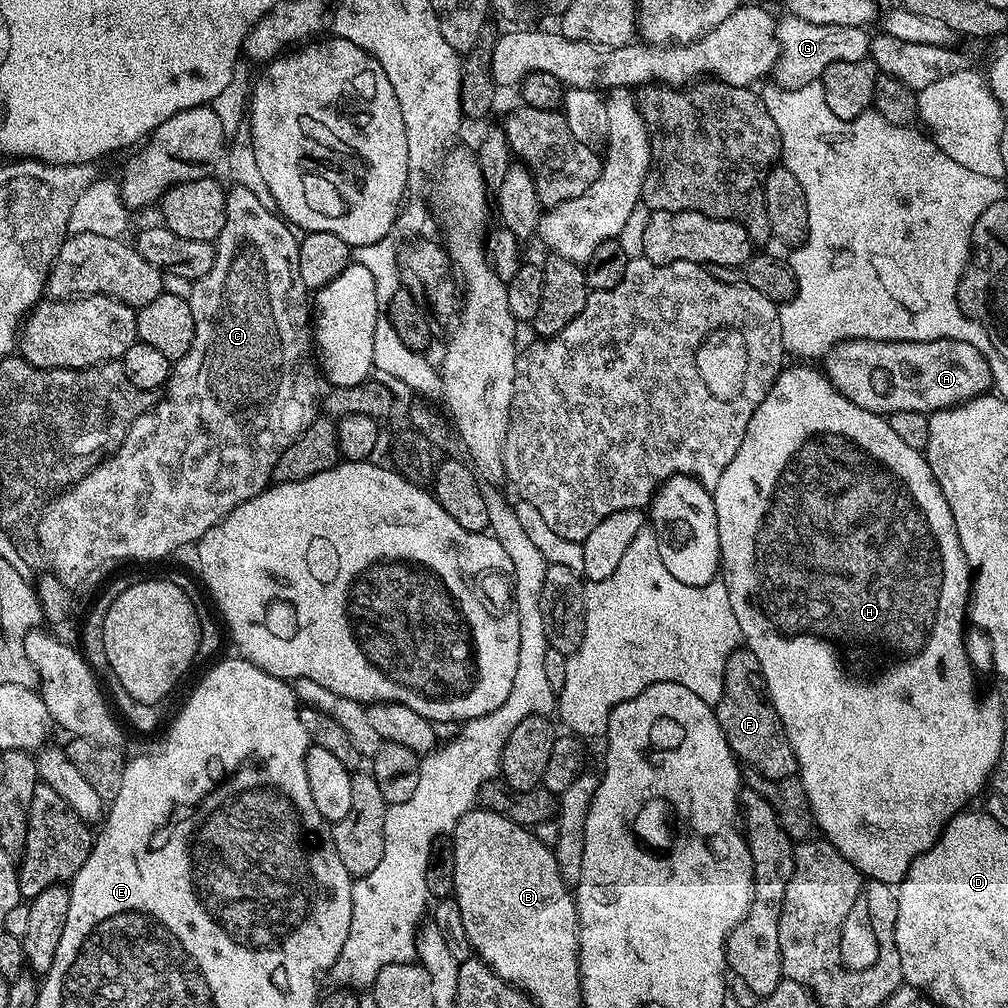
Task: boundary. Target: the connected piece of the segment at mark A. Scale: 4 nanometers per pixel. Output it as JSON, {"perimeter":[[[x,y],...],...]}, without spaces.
{"perimeter":[[[843,340],[822,360],[830,382],[854,406],[877,414],[918,410],[929,414],[985,395],[993,387],[988,359],[970,342]]]}

